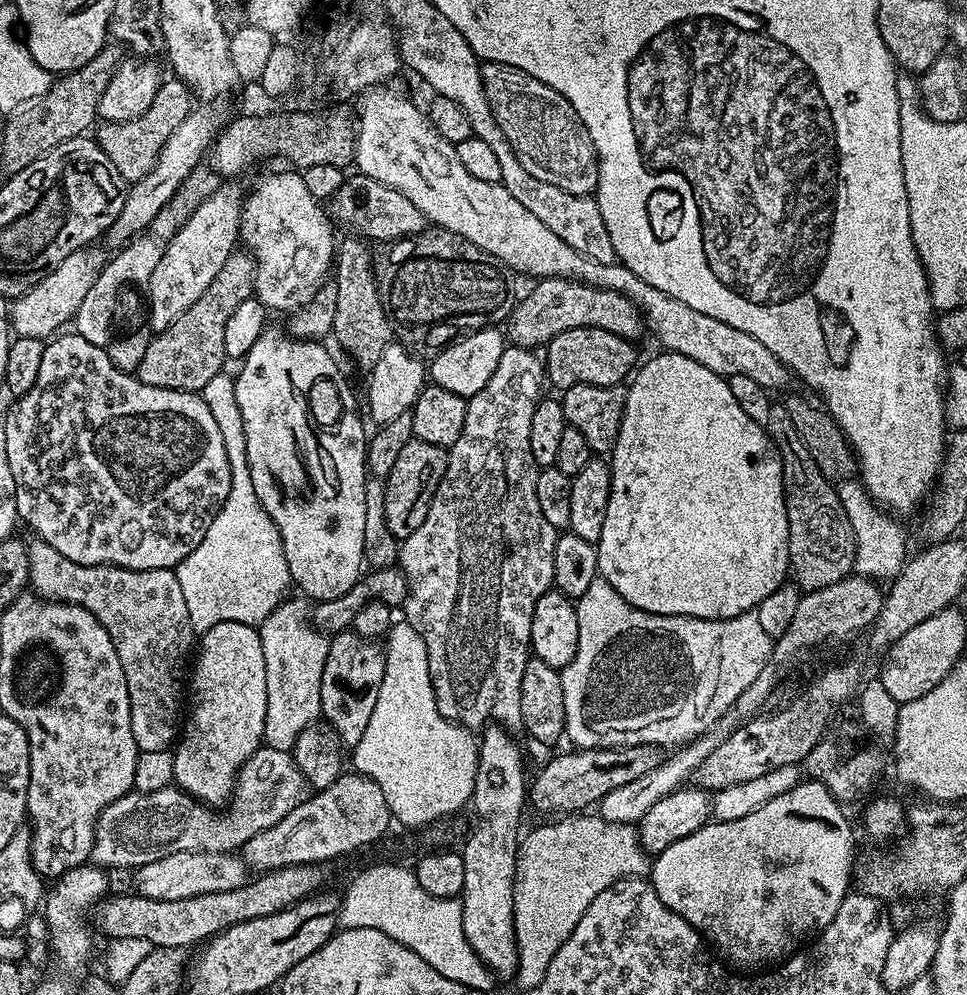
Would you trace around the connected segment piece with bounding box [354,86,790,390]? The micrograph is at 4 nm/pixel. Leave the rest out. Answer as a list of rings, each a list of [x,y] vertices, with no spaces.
[[[385,88],[367,89],[359,93],[357,99],[360,101],[354,111],[358,121],[354,128],[354,164],[360,167],[357,168],[359,175],[374,178],[406,194],[406,198],[422,210],[425,221],[469,239],[505,269],[529,272],[532,278],[561,276],[563,280],[578,280],[622,294],[643,316],[647,331],[653,332],[667,351],[694,358],[694,362],[702,362],[702,366],[714,370],[714,374],[725,378],[746,374],[746,378],[754,378],[754,382],[769,390],[780,388],[790,380],[787,366],[774,358],[758,338],[750,338],[750,334],[734,330],[734,326],[726,326],[726,322],[718,322],[718,318],[690,310],[686,302],[678,302],[678,298],[670,298],[670,294],[662,294],[662,290],[654,290],[654,286],[642,282],[642,278],[624,264],[603,264],[566,246],[554,230],[542,226],[542,221],[534,218],[503,184],[495,179],[483,180],[480,177],[483,175],[462,166],[455,153],[456,145],[446,142],[446,138],[434,130],[427,115],[410,101],[400,100],[398,93],[387,92]]]

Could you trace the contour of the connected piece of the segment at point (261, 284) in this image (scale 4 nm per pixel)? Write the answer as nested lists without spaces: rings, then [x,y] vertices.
[[[296,170],[276,172],[265,180],[260,180],[247,193],[240,222],[239,239],[243,247],[254,257],[256,274],[254,277],[254,296],[265,308],[291,313],[301,305],[308,304],[315,298],[321,285],[329,279],[330,269],[334,264],[334,239],[332,240],[333,221],[326,213],[321,201],[306,190],[303,175]]]

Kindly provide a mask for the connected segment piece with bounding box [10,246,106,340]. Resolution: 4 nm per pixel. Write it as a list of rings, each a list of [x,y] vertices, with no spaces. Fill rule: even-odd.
[[[96,246],[79,248],[77,252],[72,252],[70,258],[61,262],[53,272],[46,272],[29,292],[25,292],[23,296],[17,296],[11,301],[11,331],[16,336],[38,338],[39,340],[55,337],[65,327],[63,324],[67,320],[69,323],[75,317],[82,298],[86,298],[86,290],[90,290],[90,286],[94,286],[94,278],[98,278],[100,269],[104,267],[105,263],[106,256],[103,256]]]

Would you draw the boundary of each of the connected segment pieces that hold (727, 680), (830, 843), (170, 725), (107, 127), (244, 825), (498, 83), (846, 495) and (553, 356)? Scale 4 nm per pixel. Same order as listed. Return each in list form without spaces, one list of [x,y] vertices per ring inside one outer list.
[[[596,575],[594,582],[575,601],[576,613],[578,614],[578,650],[574,654],[574,662],[570,662],[564,668],[559,669],[562,678],[562,694],[566,702],[566,729],[567,739],[572,739],[577,749],[582,748],[618,748],[625,743],[624,736],[620,732],[632,732],[631,739],[642,744],[653,746],[665,746],[674,744],[680,746],[709,731],[708,728],[715,720],[723,721],[729,713],[732,704],[751,682],[758,678],[762,668],[771,658],[773,637],[762,630],[762,622],[758,622],[755,611],[743,612],[734,618],[725,620],[707,620],[706,618],[690,618],[689,616],[671,616],[670,614],[650,614],[646,610],[638,610],[610,586],[600,575]]]
[[[823,779],[807,780],[786,790],[786,794],[778,794],[778,798],[770,798],[770,802],[766,802],[766,806],[758,806],[758,810],[754,810],[754,814],[746,814],[746,818],[705,824],[694,834],[690,834],[686,838],[674,842],[674,846],[662,850],[651,861],[650,883],[652,889],[658,894],[658,898],[662,898],[662,902],[667,908],[674,910],[674,914],[678,914],[683,920],[690,922],[690,926],[696,929],[705,941],[713,940],[720,947],[719,955],[729,965],[737,964],[737,966],[732,965],[737,969],[764,970],[769,966],[779,965],[789,956],[796,955],[798,949],[809,937],[823,932],[826,926],[830,926],[830,922],[834,922],[834,914],[838,914],[838,906],[842,906],[842,902],[848,897],[850,891],[848,883],[852,880],[852,855],[856,852],[856,844],[852,841],[852,824],[844,817],[843,810],[845,809],[832,796]]]
[[[29,539],[27,546],[31,591],[45,600],[82,606],[106,626],[106,634],[110,634],[126,674],[126,686],[130,690],[130,726],[140,751],[171,749],[182,724],[180,695],[186,692],[186,669],[194,648],[190,610],[186,610],[186,597],[182,594],[182,586],[178,586],[175,571],[171,568],[130,570],[113,564],[91,568],[70,562],[70,558],[58,554],[54,546],[42,539]]]
[[[179,78],[171,79],[165,79],[161,83],[158,94],[154,94],[150,110],[146,110],[146,114],[142,114],[137,120],[127,120],[121,124],[104,122],[95,129],[95,132],[97,131],[94,132],[96,143],[100,145],[106,158],[110,158],[114,170],[118,170],[118,174],[125,182],[140,180],[154,168],[167,138],[193,110],[193,89]]]
[[[261,746],[237,772],[236,789],[227,805],[228,812],[216,812],[220,810],[213,810],[175,786],[153,792],[133,790],[110,802],[96,823],[96,842],[102,842],[108,852],[112,848],[116,852],[116,844],[120,842],[120,856],[100,856],[95,863],[109,869],[135,870],[179,852],[235,853],[243,849],[254,834],[278,826],[278,822],[282,822],[282,818],[286,818],[286,814],[307,800],[309,795],[308,780],[296,765],[291,751]]]
[[[485,63],[480,72],[486,102],[489,103],[506,142],[517,155],[518,162],[522,162],[522,166],[530,170],[530,174],[534,174],[534,178],[538,178],[541,182],[550,182],[550,186],[558,186],[575,196],[592,196],[598,186],[600,161],[596,159],[594,142],[586,126],[578,118],[574,106],[570,106],[566,98],[558,94],[558,90],[546,86],[546,82],[538,82],[538,78],[514,66]]]
[[[857,479],[841,481],[837,492],[855,534],[855,571],[859,575],[869,576],[876,580],[881,580],[880,578],[895,579],[904,568],[908,558],[906,536],[903,530],[898,523],[892,520],[894,518],[889,513],[876,504]]]
[[[575,327],[549,340],[544,353],[544,372],[549,380],[563,390],[574,385],[621,385],[637,367],[635,345],[620,335],[597,327]]]

